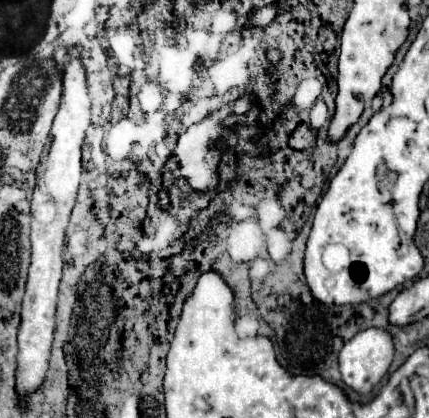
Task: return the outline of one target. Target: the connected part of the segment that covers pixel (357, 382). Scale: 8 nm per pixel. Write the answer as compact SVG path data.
M369 327L359 331L353 339L349 339L343 349L339 351L339 371L345 385L349 385L357 393L369 393L375 383L381 381L381 377L389 371L389 365L393 361L393 337L389 331L379 327Z

